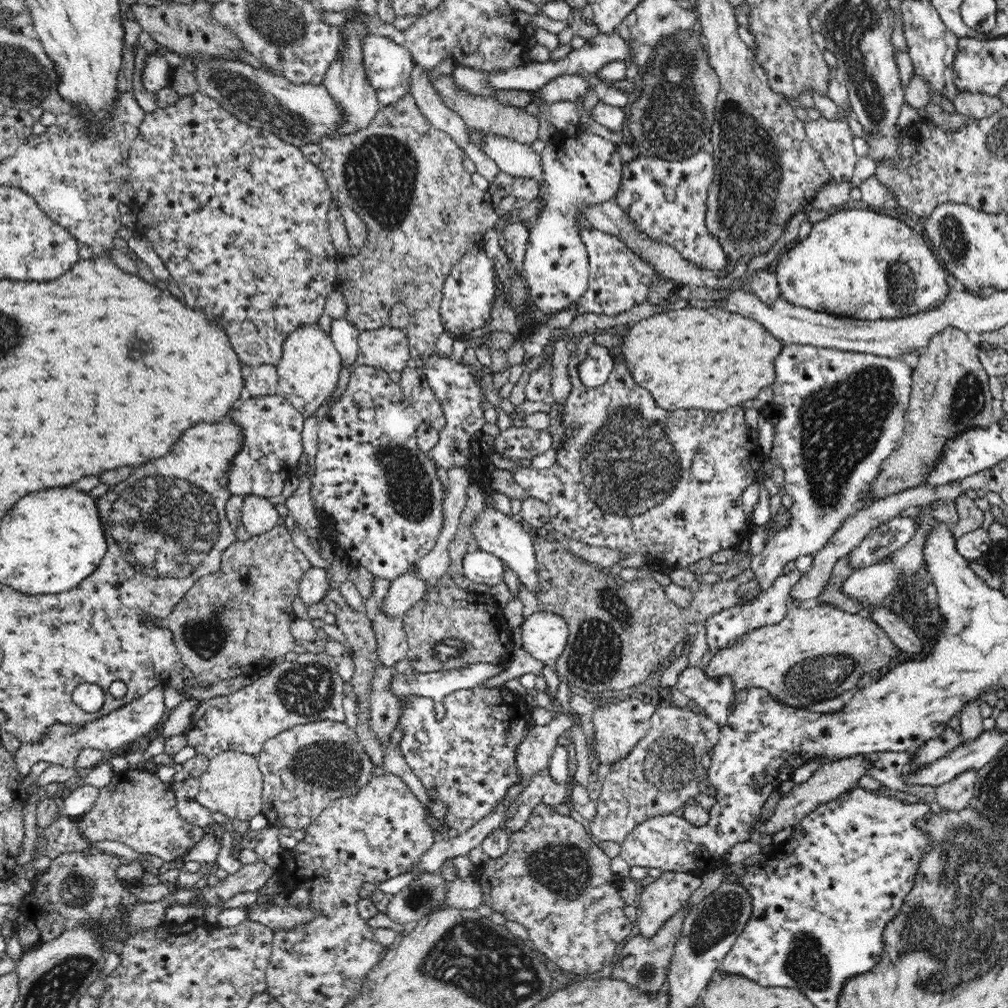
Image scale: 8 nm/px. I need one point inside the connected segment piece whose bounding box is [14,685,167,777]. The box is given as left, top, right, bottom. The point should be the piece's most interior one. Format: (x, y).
(63, 744)

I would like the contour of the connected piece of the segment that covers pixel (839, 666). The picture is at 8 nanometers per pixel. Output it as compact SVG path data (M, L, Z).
M809 604L799 608L790 606L782 622L746 632L727 648L718 650L702 669L712 679L730 677L735 692L754 687L764 689L775 702L810 711L818 702L853 692L868 674L876 673L890 658L899 655L901 650L886 637L879 624L864 614L848 614L834 606Z

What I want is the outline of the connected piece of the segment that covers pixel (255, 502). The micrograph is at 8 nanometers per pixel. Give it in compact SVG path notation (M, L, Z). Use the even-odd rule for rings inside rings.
M248 495L241 508L242 524L252 535L263 535L278 525L281 514L267 497Z

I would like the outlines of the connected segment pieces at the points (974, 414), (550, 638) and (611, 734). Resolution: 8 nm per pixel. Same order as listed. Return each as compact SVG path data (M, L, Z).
M948 327L930 338L928 346L924 352L920 353L918 367L913 370L911 397L906 409L907 420L903 437L897 442L893 453L884 459L871 488L876 501L890 494L926 483L937 462L943 457L945 446L950 439L976 427L988 428L996 422L997 418L993 415L996 404L988 389L988 376L979 360L978 346L968 339L965 332Z
M539 611L521 624L523 650L543 663L553 663L568 646L570 630L560 616Z
M630 695L626 700L599 705L594 712L593 725L595 728L595 750L601 764L608 767L612 762L624 758L630 748L638 740L642 740L651 727L651 717L655 714L658 706L647 702L643 696Z

